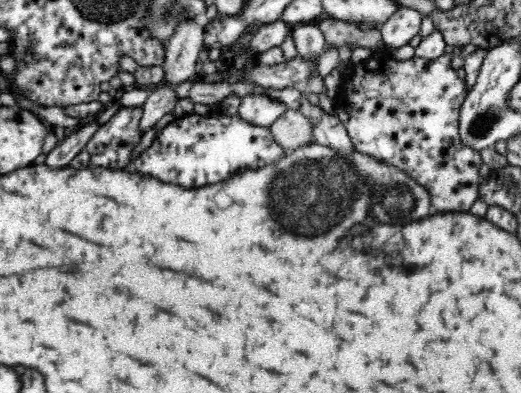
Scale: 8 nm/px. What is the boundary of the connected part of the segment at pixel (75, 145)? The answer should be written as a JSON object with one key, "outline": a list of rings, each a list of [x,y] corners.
{"outline":[[[97,120],[90,124],[80,125],[74,134],[70,134],[46,155],[46,165],[52,169],[68,166],[80,151],[85,150],[86,144],[92,139],[92,136],[96,135],[101,126]]]}

